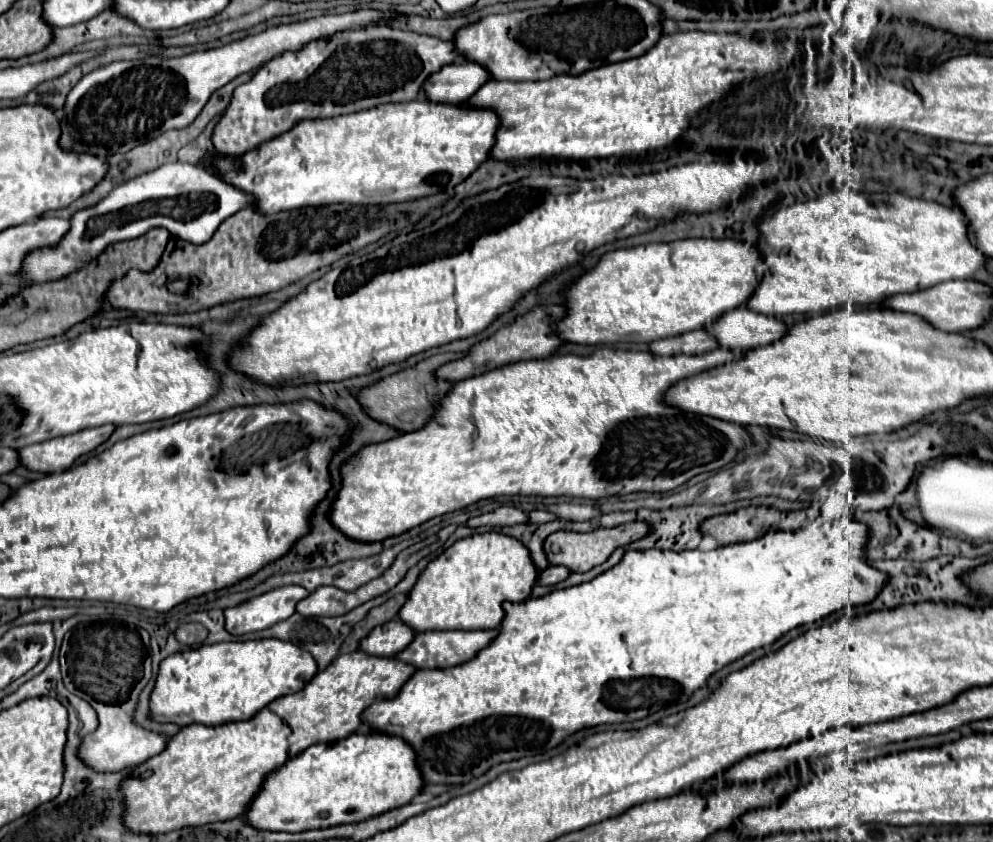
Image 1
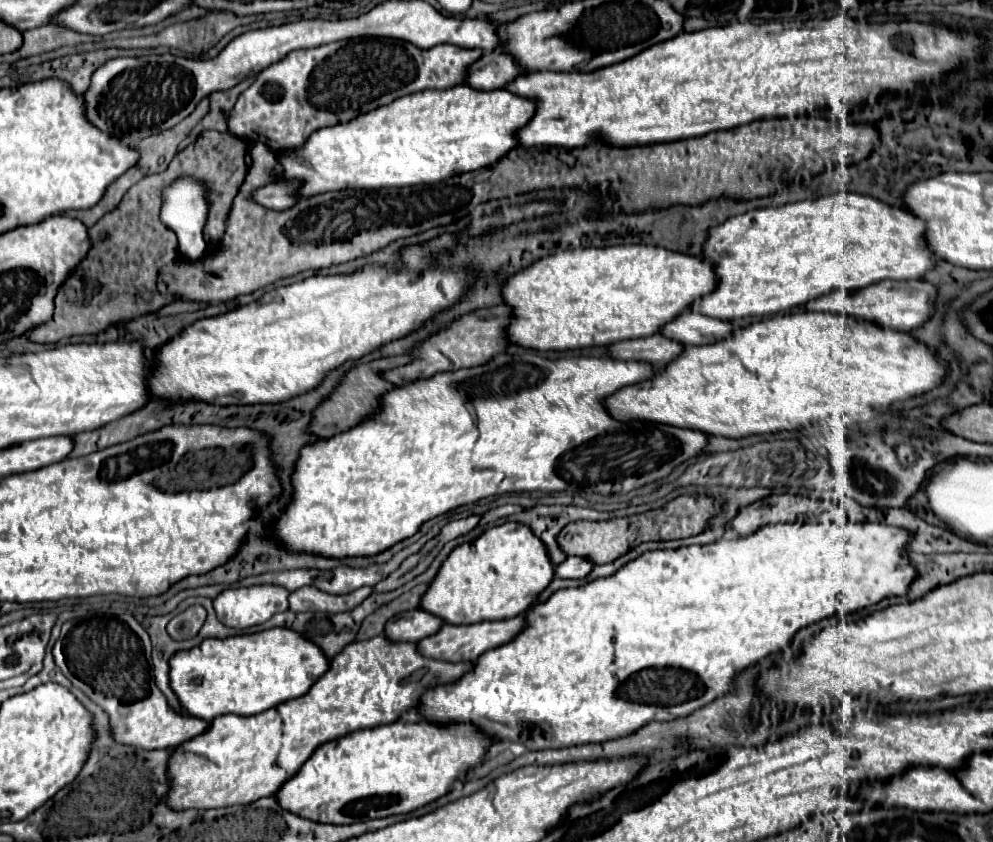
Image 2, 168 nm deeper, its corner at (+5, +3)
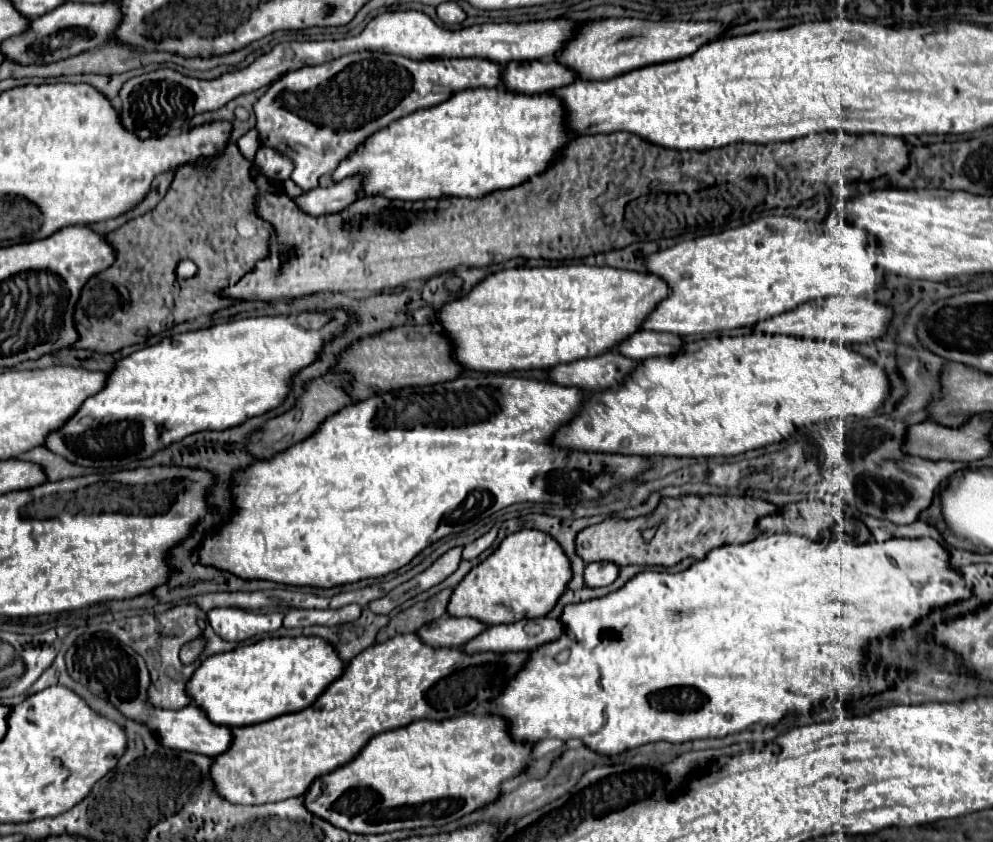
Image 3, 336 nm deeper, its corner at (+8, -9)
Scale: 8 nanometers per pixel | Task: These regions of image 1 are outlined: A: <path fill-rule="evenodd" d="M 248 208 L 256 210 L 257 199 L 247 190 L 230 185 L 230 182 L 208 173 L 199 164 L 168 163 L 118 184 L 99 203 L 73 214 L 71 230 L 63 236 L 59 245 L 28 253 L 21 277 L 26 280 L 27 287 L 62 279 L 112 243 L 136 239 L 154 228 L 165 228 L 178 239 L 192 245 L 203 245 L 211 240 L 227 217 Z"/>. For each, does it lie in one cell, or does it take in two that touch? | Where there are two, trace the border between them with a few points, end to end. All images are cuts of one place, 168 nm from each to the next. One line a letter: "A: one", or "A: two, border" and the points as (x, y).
A: one

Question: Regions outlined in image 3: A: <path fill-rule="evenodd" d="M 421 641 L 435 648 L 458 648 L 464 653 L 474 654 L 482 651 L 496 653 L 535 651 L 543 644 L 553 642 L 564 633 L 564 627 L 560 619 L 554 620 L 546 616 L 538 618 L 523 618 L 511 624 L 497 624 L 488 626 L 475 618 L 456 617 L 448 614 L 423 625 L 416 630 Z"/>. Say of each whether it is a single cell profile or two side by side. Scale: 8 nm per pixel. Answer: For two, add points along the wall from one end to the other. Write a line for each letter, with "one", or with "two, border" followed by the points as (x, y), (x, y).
A: two, border (488, 626), (467, 641), (462, 648)

